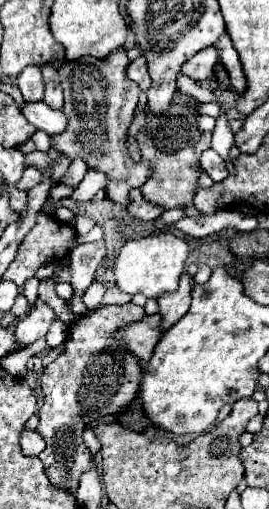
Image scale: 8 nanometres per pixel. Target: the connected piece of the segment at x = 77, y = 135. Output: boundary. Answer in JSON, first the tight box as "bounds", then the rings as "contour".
{"bounds":[51,49,151,205],"contour":[[[121,49],[109,55],[107,61],[95,61],[95,65],[65,63],[63,67],[57,67],[65,91],[65,105],[61,111],[65,111],[69,127],[61,135],[51,137],[53,145],[71,161],[75,155],[81,155],[87,167],[107,175],[107,199],[117,205],[129,205],[129,191],[141,189],[151,175],[149,161],[133,161],[127,151],[127,131],[139,101],[139,87],[127,77],[127,65],[129,59],[125,49]]]}

